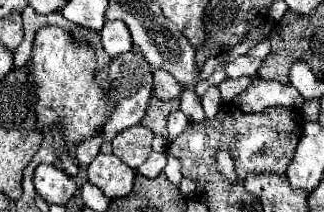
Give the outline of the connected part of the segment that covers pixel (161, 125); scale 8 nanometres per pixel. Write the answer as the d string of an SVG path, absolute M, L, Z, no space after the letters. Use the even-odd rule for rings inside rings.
M151 97L147 113L141 119L141 125L149 127L155 135L167 137L167 118L171 112L180 108L179 99L174 100L174 103L176 104L164 104L161 101L157 101L156 97Z

